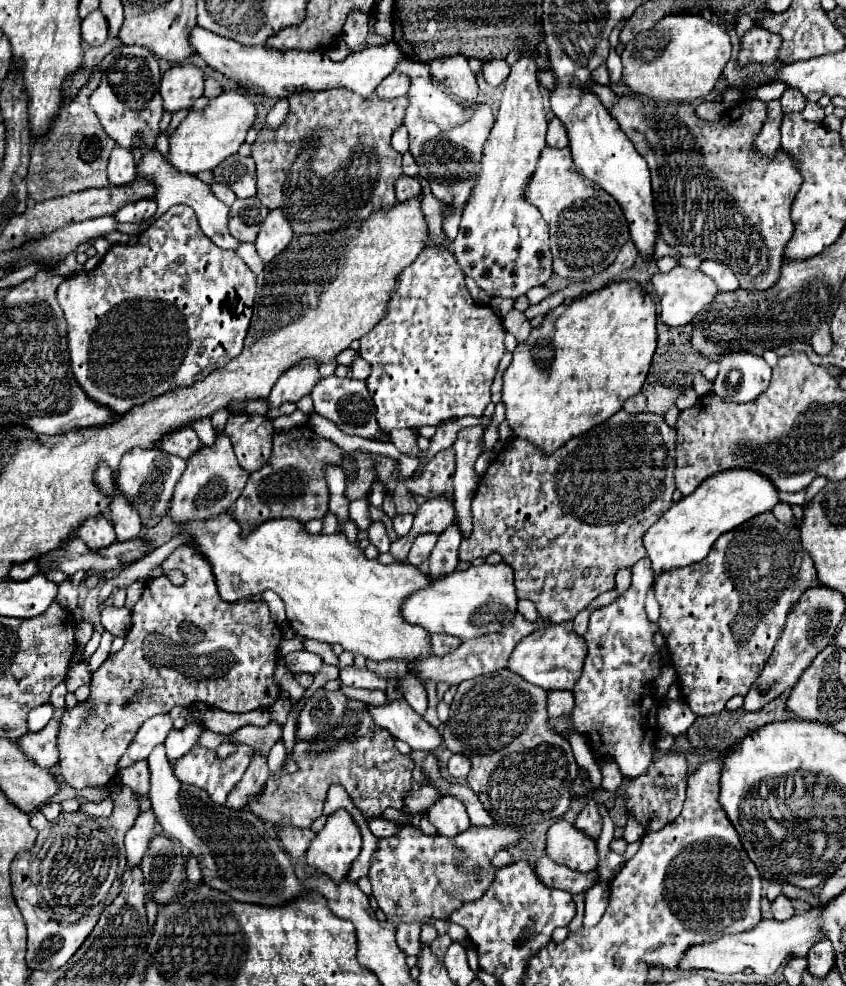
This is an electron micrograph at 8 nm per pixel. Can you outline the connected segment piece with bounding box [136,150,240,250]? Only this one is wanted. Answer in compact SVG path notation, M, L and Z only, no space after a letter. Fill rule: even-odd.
M152 150L152 152L146 152L142 162L138 164L136 168L140 174L144 174L144 180L148 182L154 182L156 184L156 204L158 204L158 210L154 214L154 218L150 218L150 222L154 222L158 219L158 216L162 216L168 208L172 208L174 204L186 204L190 206L196 216L198 216L198 222L200 222L200 228L202 232L220 248L224 250L236 250L240 246L240 242L228 232L228 206L224 202L220 202L208 184L204 184L202 180L198 180L196 176L192 174L186 174L186 172L176 172L176 168L172 168L162 156L158 150Z

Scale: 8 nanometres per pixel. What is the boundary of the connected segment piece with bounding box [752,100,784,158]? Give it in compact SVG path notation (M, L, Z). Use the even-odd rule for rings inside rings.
M780 100L768 102L766 120L762 124L758 138L752 144L752 148L758 154L762 154L764 158L772 158L780 150L780 120L782 120L782 116L784 116L784 112L782 112Z

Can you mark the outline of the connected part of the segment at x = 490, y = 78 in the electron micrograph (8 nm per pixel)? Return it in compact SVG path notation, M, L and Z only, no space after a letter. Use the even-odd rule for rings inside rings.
M506 60L482 62L482 76L490 86L500 86L510 74L510 64Z

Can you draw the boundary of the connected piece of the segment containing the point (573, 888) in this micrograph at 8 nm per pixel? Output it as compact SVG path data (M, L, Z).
M542 856L540 860L536 860L534 864L534 872L538 876L538 880L542 880L548 888L560 888L566 890L570 894L578 894L584 892L588 888L592 888L596 882L596 872L576 872L576 870L568 870L556 862L552 862L548 856Z

